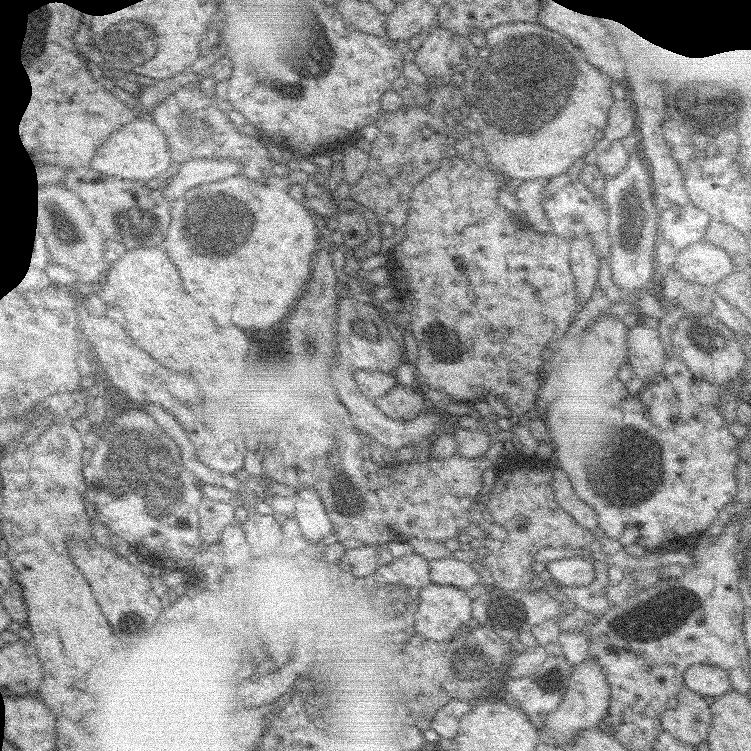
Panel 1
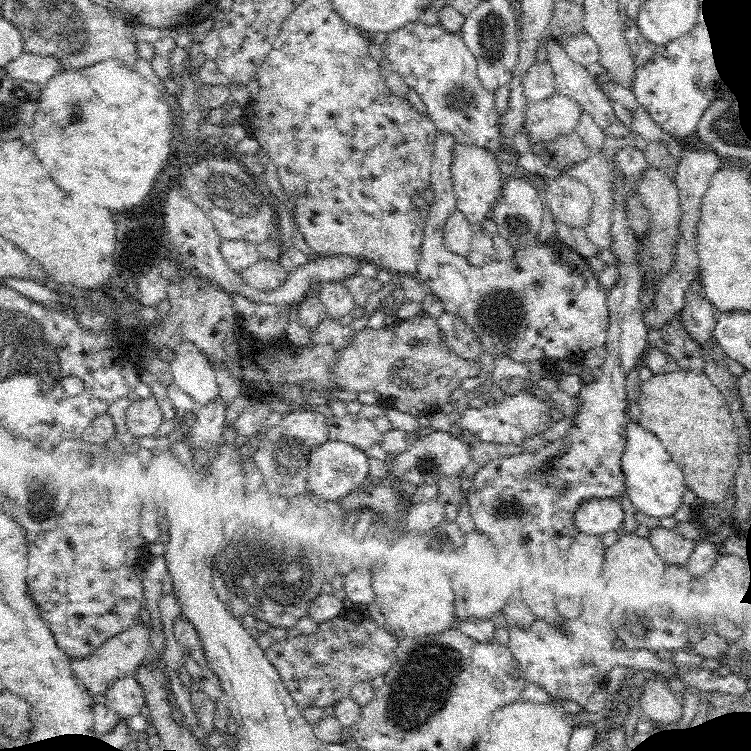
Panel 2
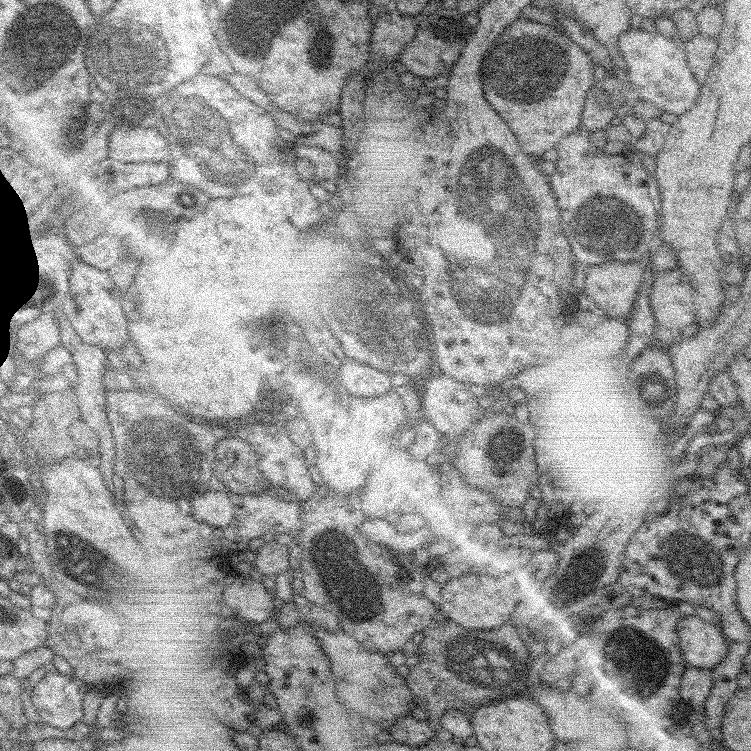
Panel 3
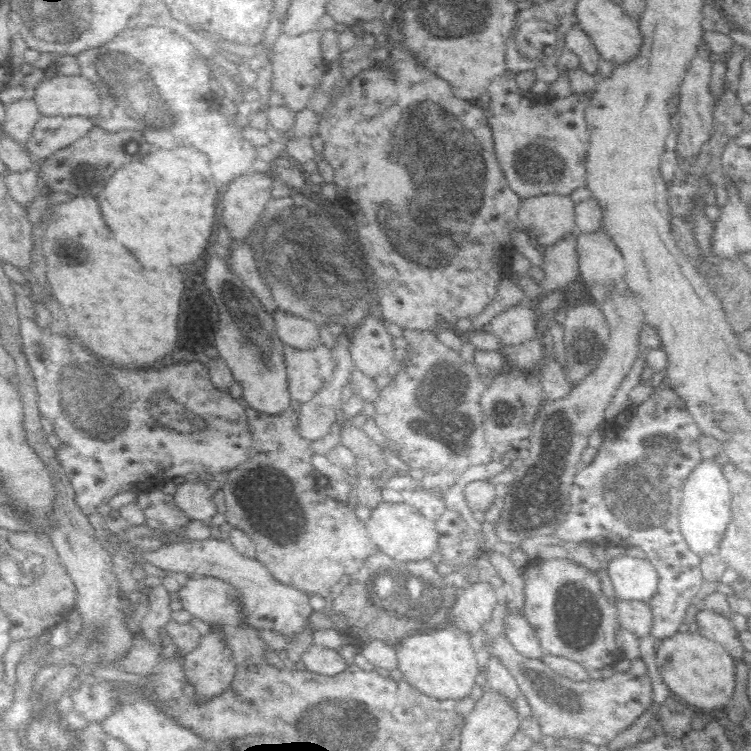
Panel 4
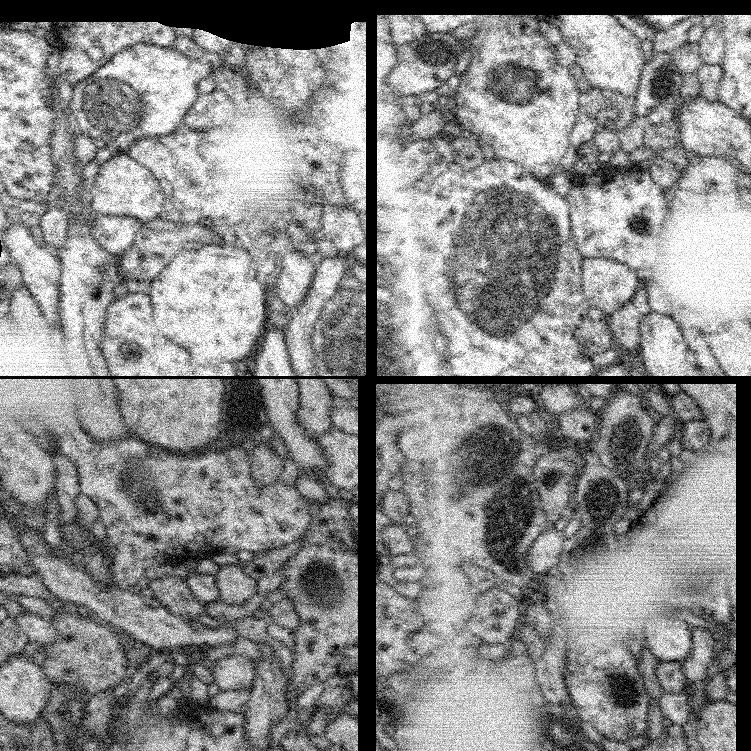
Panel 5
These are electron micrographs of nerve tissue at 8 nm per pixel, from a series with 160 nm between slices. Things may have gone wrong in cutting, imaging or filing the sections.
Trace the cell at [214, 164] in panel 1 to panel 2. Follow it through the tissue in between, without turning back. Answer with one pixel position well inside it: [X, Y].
[39, 70]

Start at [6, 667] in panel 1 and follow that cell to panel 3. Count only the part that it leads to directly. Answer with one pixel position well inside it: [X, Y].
[10, 631]

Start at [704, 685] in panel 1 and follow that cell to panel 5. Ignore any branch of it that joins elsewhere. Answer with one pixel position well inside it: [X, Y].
[671, 640]

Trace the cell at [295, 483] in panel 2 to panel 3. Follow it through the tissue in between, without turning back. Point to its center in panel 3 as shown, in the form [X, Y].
[455, 563]

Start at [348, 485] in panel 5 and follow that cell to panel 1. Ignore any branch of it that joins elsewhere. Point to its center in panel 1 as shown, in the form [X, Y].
[403, 404]

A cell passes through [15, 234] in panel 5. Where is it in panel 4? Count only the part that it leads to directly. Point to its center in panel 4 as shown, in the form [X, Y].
[5, 223]

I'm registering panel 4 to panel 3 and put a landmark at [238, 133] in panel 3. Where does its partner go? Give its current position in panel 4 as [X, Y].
[168, 82]

